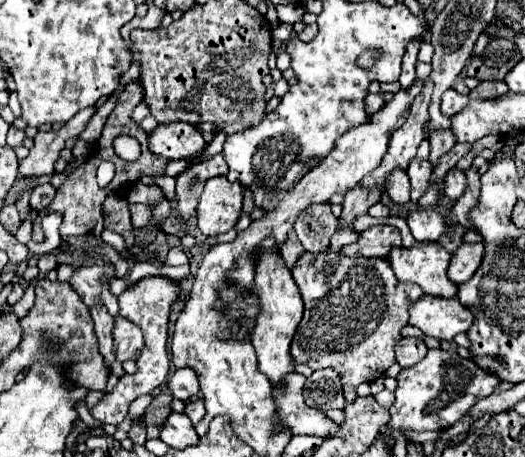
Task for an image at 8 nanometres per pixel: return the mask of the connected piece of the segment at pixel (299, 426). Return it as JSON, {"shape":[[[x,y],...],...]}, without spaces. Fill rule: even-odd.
{"shape":[[[290,372],[286,376],[284,388],[274,386],[276,412],[278,420],[290,428],[292,435],[316,435],[324,438],[332,436],[338,430],[338,424],[324,416],[320,410],[308,408],[302,398],[304,376]]]}

